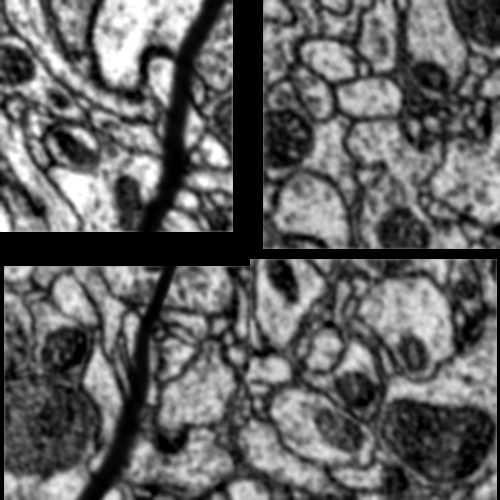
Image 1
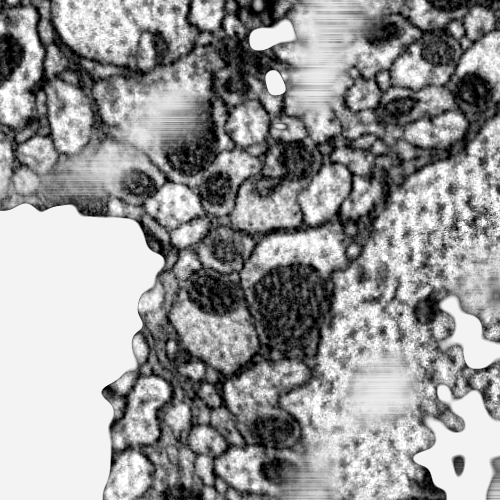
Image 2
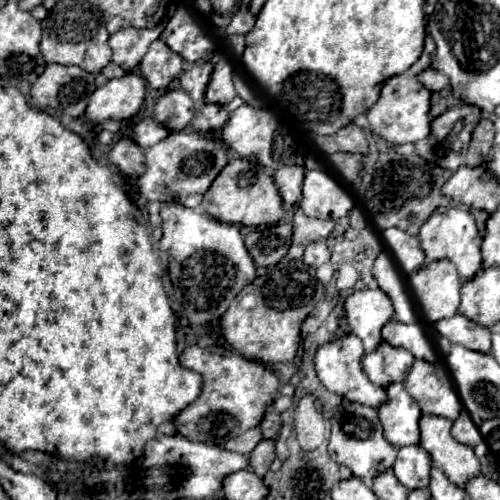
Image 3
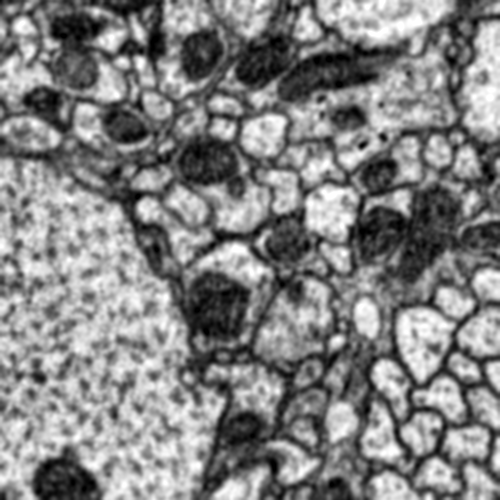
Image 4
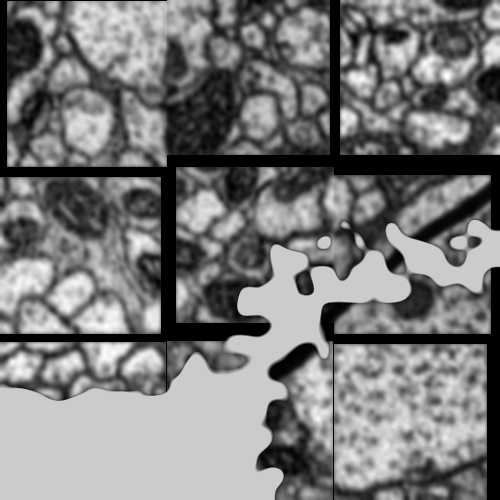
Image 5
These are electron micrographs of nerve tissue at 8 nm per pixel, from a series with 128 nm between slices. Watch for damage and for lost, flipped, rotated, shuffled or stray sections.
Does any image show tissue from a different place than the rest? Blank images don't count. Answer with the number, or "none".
1

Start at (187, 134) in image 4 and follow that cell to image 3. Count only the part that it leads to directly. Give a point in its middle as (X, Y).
(174, 110)

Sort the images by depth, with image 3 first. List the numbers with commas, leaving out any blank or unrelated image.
3, 5, 2, 4

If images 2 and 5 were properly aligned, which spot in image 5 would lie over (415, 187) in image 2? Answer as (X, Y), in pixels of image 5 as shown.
(417, 211)

